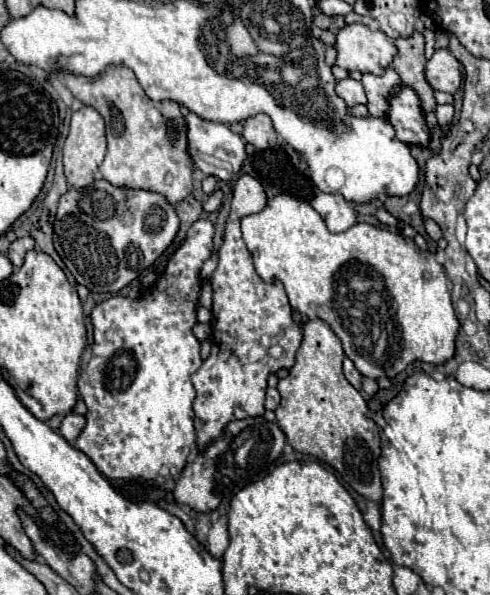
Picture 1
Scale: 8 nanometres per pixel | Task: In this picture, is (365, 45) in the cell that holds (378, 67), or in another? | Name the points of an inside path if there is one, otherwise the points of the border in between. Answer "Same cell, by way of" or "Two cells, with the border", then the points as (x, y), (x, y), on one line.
Same cell, by way of (367, 61)

